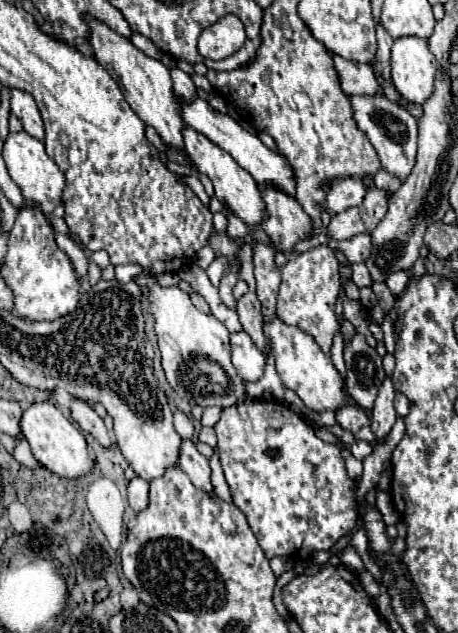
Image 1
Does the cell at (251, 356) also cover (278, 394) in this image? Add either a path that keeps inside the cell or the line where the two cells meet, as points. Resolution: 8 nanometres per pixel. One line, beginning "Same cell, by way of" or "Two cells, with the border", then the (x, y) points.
Two cells, with the border (247, 382), (259, 381), (264, 376), (266, 362), (265, 354)

